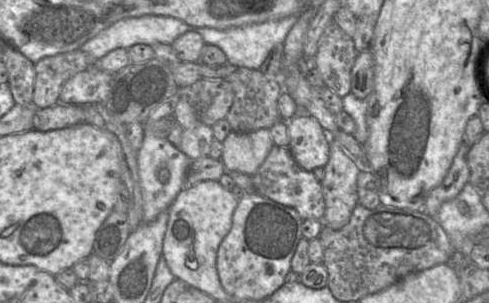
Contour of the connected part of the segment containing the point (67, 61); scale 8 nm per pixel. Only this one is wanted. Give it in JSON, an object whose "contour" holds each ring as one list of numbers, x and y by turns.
{"contour":[[80,48,40,59,35,63,33,105,43,109,59,103,65,82,94,64,96,61]]}

